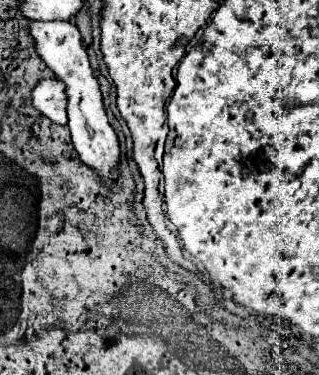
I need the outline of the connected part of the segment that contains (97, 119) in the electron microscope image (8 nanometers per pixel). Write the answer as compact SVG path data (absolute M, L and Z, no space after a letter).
M31 21L31 35L37 45L37 53L45 61L45 65L55 73L57 79L61 79L67 85L67 97L69 97L69 129L73 137L73 147L79 153L81 161L95 171L95 175L101 179L101 183L107 189L113 189L113 185L119 179L119 141L117 133L107 121L103 99L99 91L99 83L93 75L93 69L89 65L89 57L81 45L79 29L73 23L65 21Z

